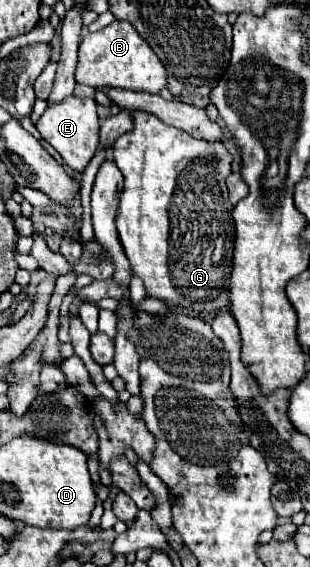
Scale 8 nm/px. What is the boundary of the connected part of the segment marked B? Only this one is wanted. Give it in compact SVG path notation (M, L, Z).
M114 20L100 32L90 32L82 38L78 48L78 66L76 66L76 82L92 88L128 88L142 90L150 94L158 94L166 82L166 70L158 56L152 52L148 42L144 42L138 32L128 22Z

